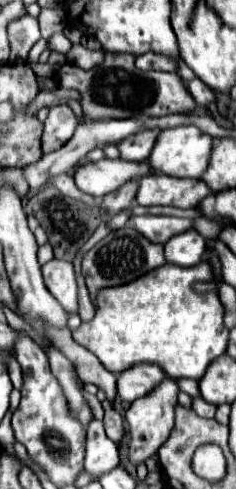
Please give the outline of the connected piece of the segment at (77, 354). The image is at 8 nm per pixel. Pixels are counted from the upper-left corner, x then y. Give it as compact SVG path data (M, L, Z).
M68 328L50 330L48 334L54 336L56 344L60 344L60 348L62 348L62 352L66 352L70 360L74 360L76 370L80 372L80 378L84 378L84 382L92 382L92 384L104 388L106 398L110 402L114 402L114 396L116 396L116 374L108 372L86 348L76 344L72 340L72 334L70 334Z

